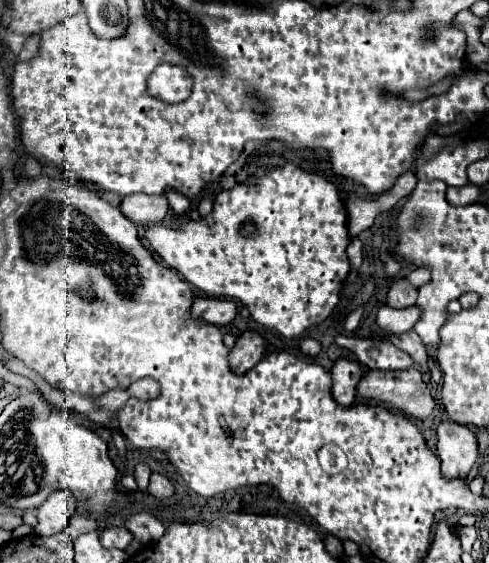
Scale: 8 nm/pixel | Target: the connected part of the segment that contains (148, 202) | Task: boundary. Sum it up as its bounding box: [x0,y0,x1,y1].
[121,193,169,225]

